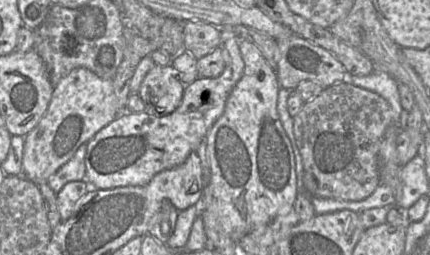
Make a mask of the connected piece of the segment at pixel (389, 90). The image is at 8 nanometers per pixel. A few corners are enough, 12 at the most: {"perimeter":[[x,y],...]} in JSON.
{"perimeter":[[375,69],[367,76],[347,73],[344,83],[382,96],[400,119],[398,83]]}

